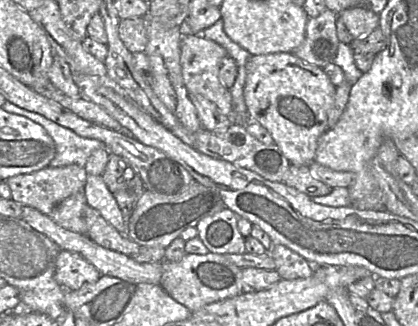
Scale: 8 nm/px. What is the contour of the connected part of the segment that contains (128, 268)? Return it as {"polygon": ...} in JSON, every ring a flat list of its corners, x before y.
{"polygon":[[23,206,21,219,24,220,29,226,44,234,54,243,56,243,61,250,77,253,91,263,101,275,107,275,123,279,133,285,141,283,159,284,162,275,162,263,138,263,133,257,125,254,112,251,93,242,87,235,76,233,65,229,55,223,48,215,39,212,38,210]]}

